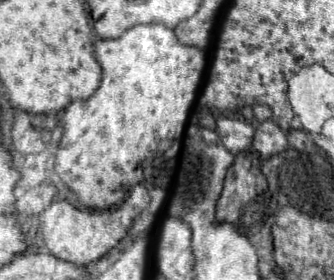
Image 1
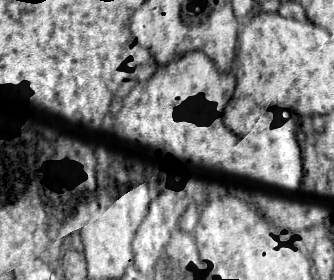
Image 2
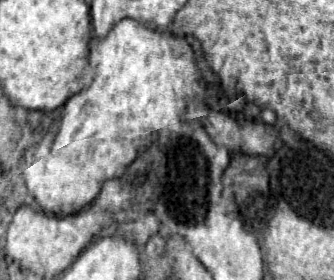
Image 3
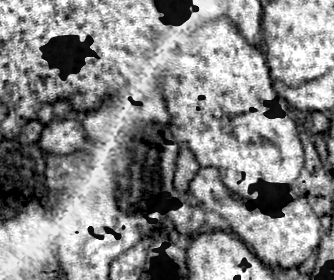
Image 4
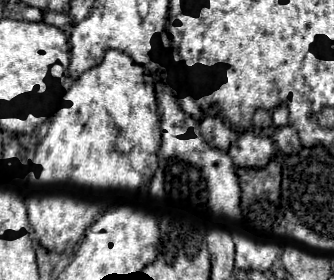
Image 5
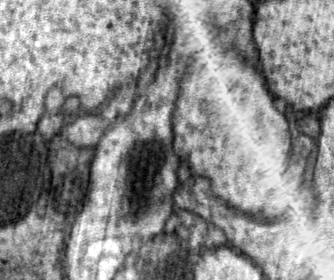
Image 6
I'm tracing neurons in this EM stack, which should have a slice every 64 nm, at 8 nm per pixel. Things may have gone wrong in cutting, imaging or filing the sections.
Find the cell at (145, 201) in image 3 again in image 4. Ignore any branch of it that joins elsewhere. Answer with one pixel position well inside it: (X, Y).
(187, 165)

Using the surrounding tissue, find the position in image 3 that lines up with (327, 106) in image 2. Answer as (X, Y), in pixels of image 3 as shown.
(28, 99)

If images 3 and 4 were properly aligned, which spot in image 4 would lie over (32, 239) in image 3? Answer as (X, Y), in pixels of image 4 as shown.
(292, 229)

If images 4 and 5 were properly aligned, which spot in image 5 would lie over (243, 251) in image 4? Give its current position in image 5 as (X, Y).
(105, 221)

